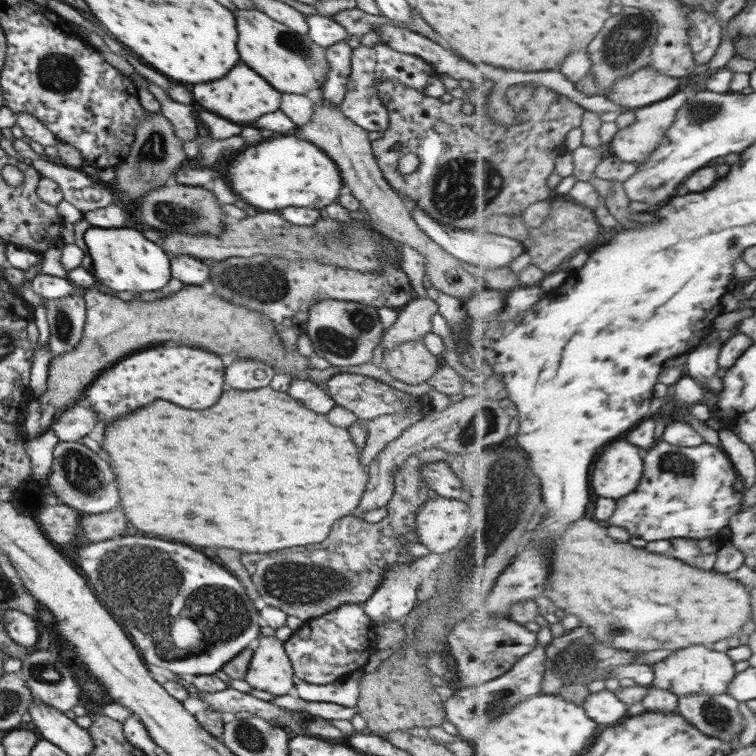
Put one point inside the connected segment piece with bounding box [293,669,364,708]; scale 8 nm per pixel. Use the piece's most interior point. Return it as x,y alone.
346,691

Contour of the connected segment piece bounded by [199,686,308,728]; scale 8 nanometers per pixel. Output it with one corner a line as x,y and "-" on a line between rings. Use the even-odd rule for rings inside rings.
227,686
224,690
220,692
209,693
206,691
199,692
200,700
203,700
212,706
212,710
222,712
251,712
256,714
258,718
263,718
264,720
278,721
286,726
296,726
296,724
301,724
308,720
306,716
300,711
288,710
287,708
280,708
279,706
274,706
268,701
252,697
248,693
243,693
233,688

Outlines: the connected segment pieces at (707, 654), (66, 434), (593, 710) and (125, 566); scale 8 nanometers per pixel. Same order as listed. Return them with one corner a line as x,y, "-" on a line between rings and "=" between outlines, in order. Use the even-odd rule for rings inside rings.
706,644
690,646
680,652
672,653
667,659
654,664
654,686
671,690
679,694
680,698
692,693
708,693
709,695
721,695
729,692
731,682
736,680
738,670
736,662
730,658
730,654
708,648
=
80,399
49,423
46,429
55,432
60,441
74,443
81,442
97,424
98,416
92,410
92,404
=
608,689
592,693
584,702
587,713
602,726
614,726
630,716
629,705
=
124,536
86,544
80,548
78,556
88,584
94,585
94,593
100,602
122,624
143,662
152,670
173,673
187,679
190,676
214,675
223,670
224,664
236,658
241,650
253,647
261,637
263,621
244,585
218,560
210,560
206,552
158,538

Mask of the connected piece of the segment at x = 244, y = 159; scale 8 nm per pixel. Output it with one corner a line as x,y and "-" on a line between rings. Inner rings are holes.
294,133
275,135
238,154
228,166
224,180
244,202
252,204
258,211
277,212
289,206
324,209
340,196
342,190
341,172
335,160
332,160
321,148
307,140
300,140

